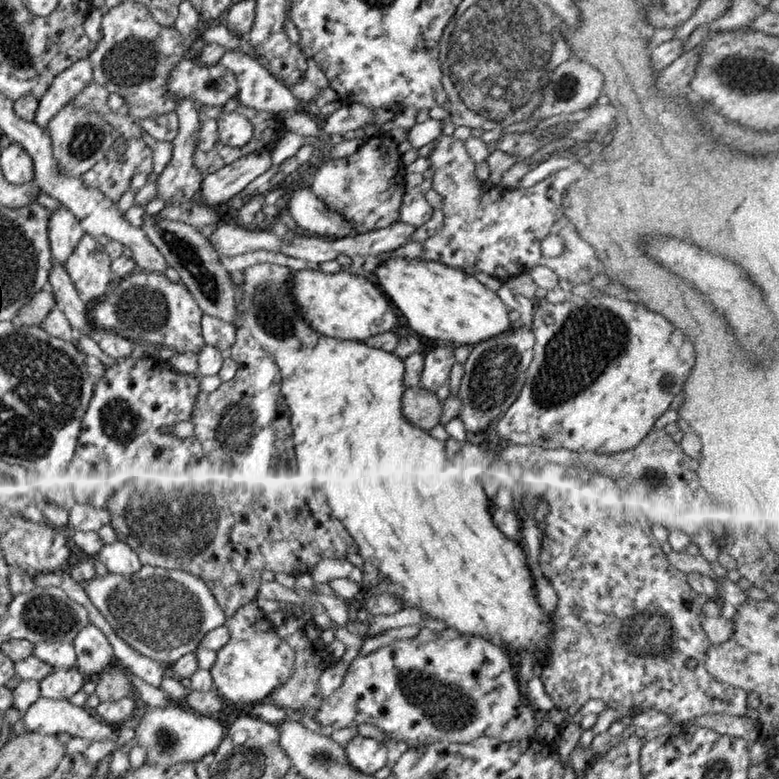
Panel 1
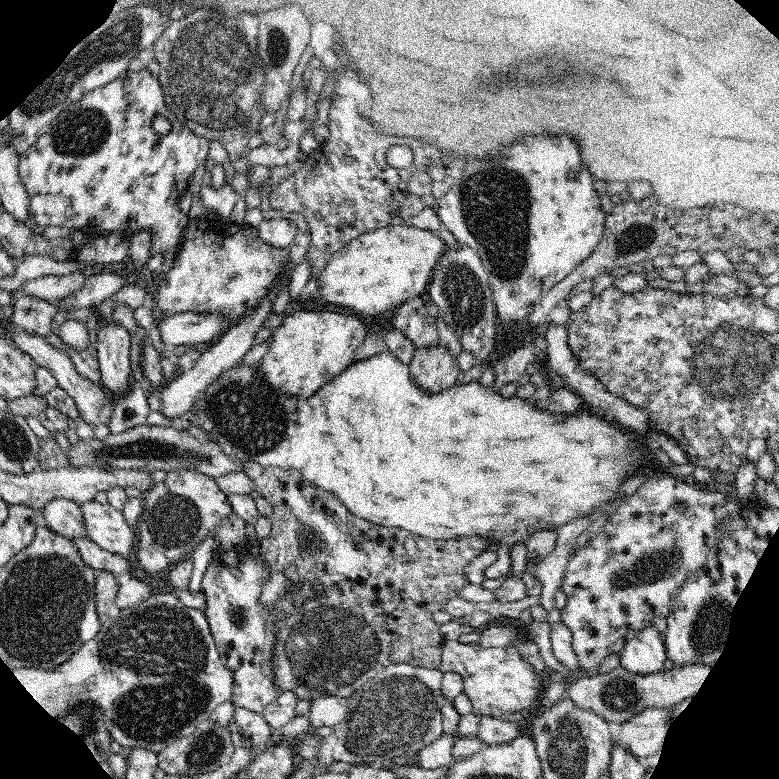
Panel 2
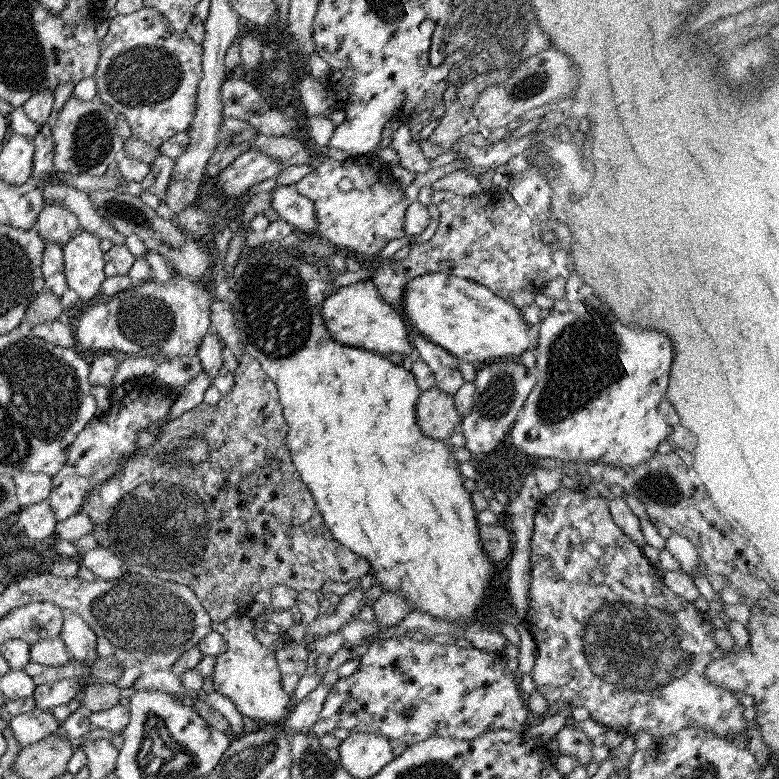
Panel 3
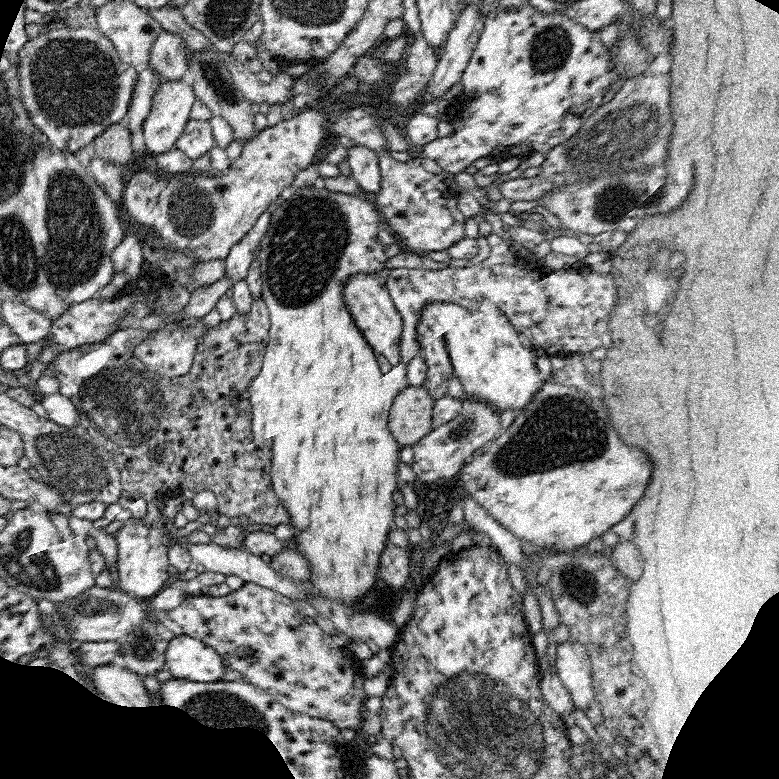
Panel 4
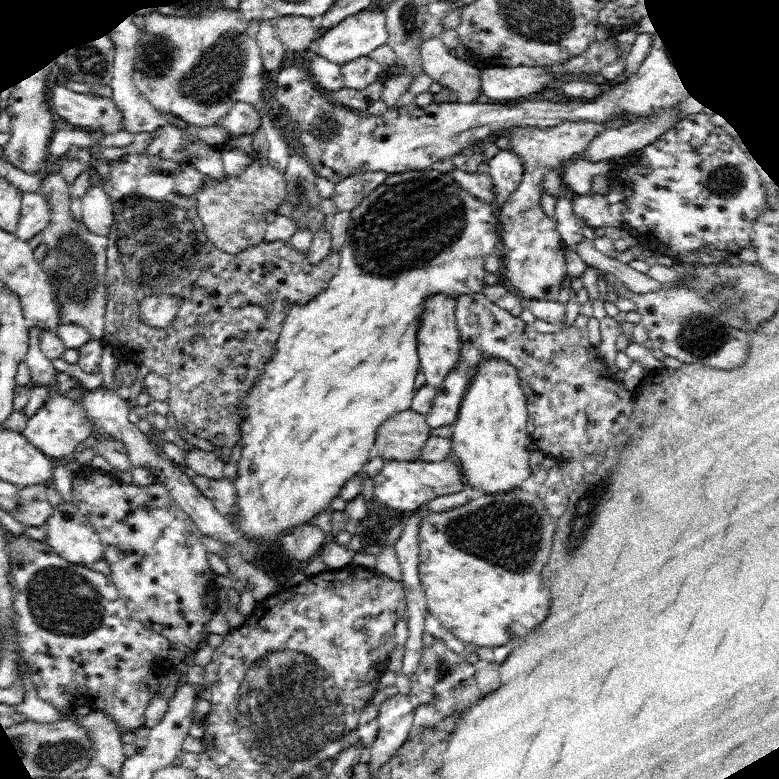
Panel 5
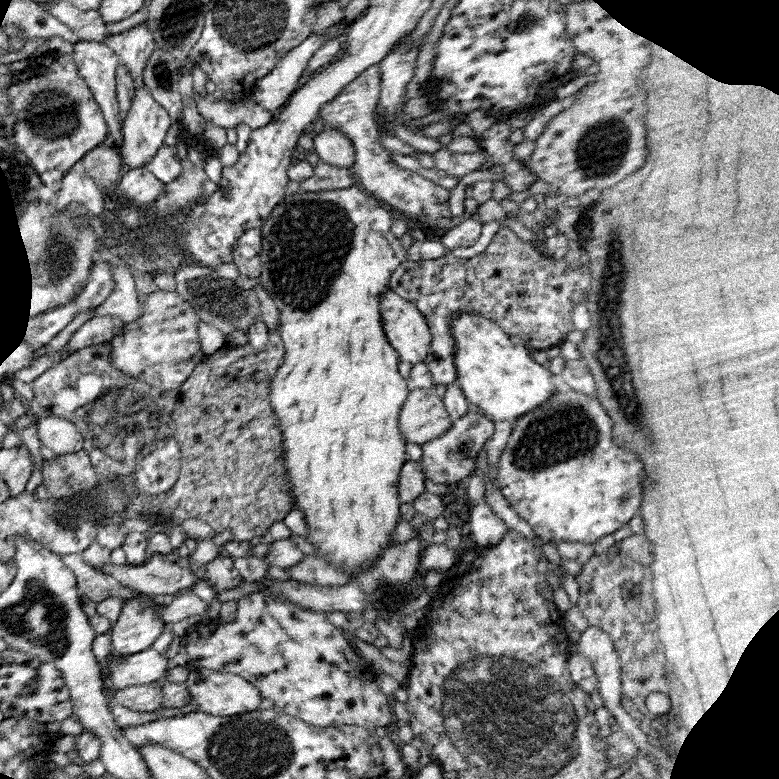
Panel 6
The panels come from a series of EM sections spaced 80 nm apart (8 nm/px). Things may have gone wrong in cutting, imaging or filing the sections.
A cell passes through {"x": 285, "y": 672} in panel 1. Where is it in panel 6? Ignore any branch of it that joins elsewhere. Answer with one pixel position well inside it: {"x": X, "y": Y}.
{"x": 136, "y": 627}

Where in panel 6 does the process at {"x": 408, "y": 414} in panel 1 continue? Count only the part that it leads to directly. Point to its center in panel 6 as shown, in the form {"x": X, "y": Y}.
{"x": 422, "y": 418}

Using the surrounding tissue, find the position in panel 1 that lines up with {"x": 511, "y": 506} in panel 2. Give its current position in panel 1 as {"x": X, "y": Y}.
{"x": 403, "y": 552}

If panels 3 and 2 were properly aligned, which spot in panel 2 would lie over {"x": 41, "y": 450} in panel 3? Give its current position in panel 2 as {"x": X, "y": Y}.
{"x": 199, "y": 689}

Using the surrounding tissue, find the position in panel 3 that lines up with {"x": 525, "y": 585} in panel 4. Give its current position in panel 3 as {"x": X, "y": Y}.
{"x": 612, "y": 507}

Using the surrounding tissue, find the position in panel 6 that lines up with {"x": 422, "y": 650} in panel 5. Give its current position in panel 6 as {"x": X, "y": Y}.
{"x": 572, "y": 574}

